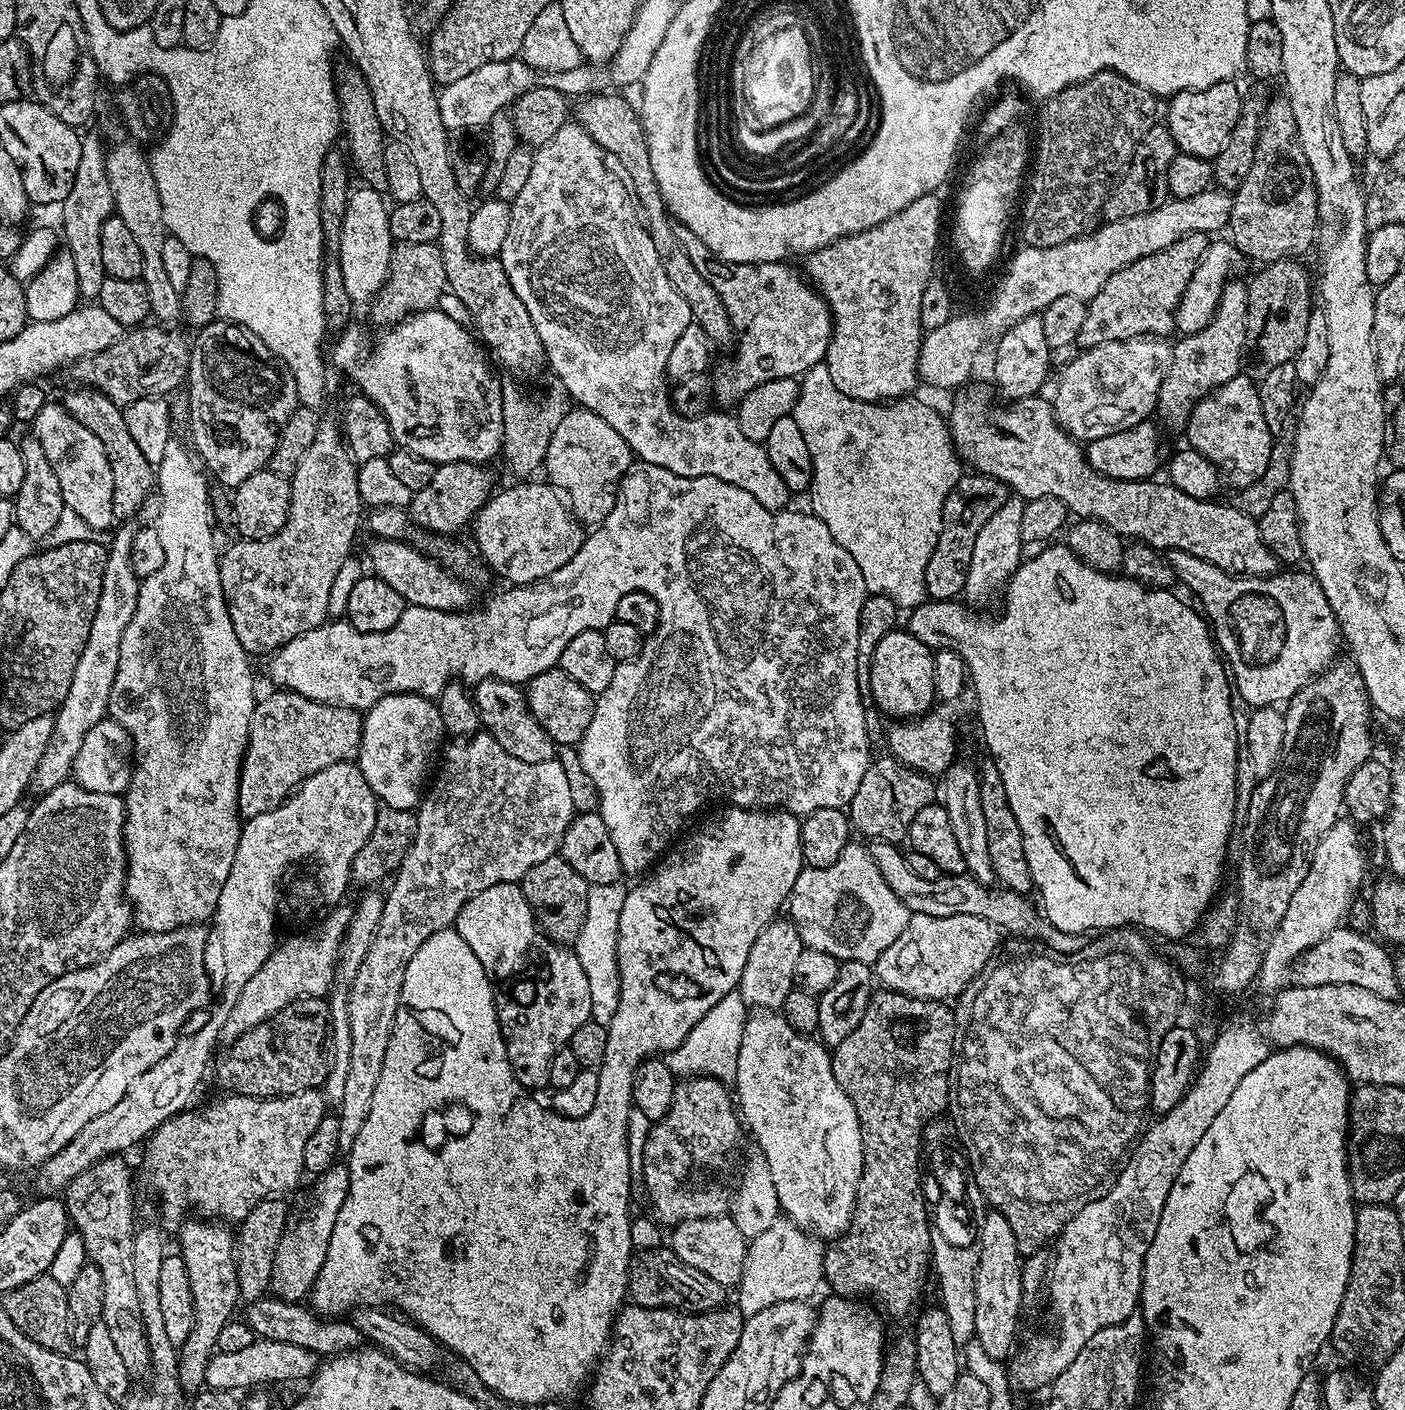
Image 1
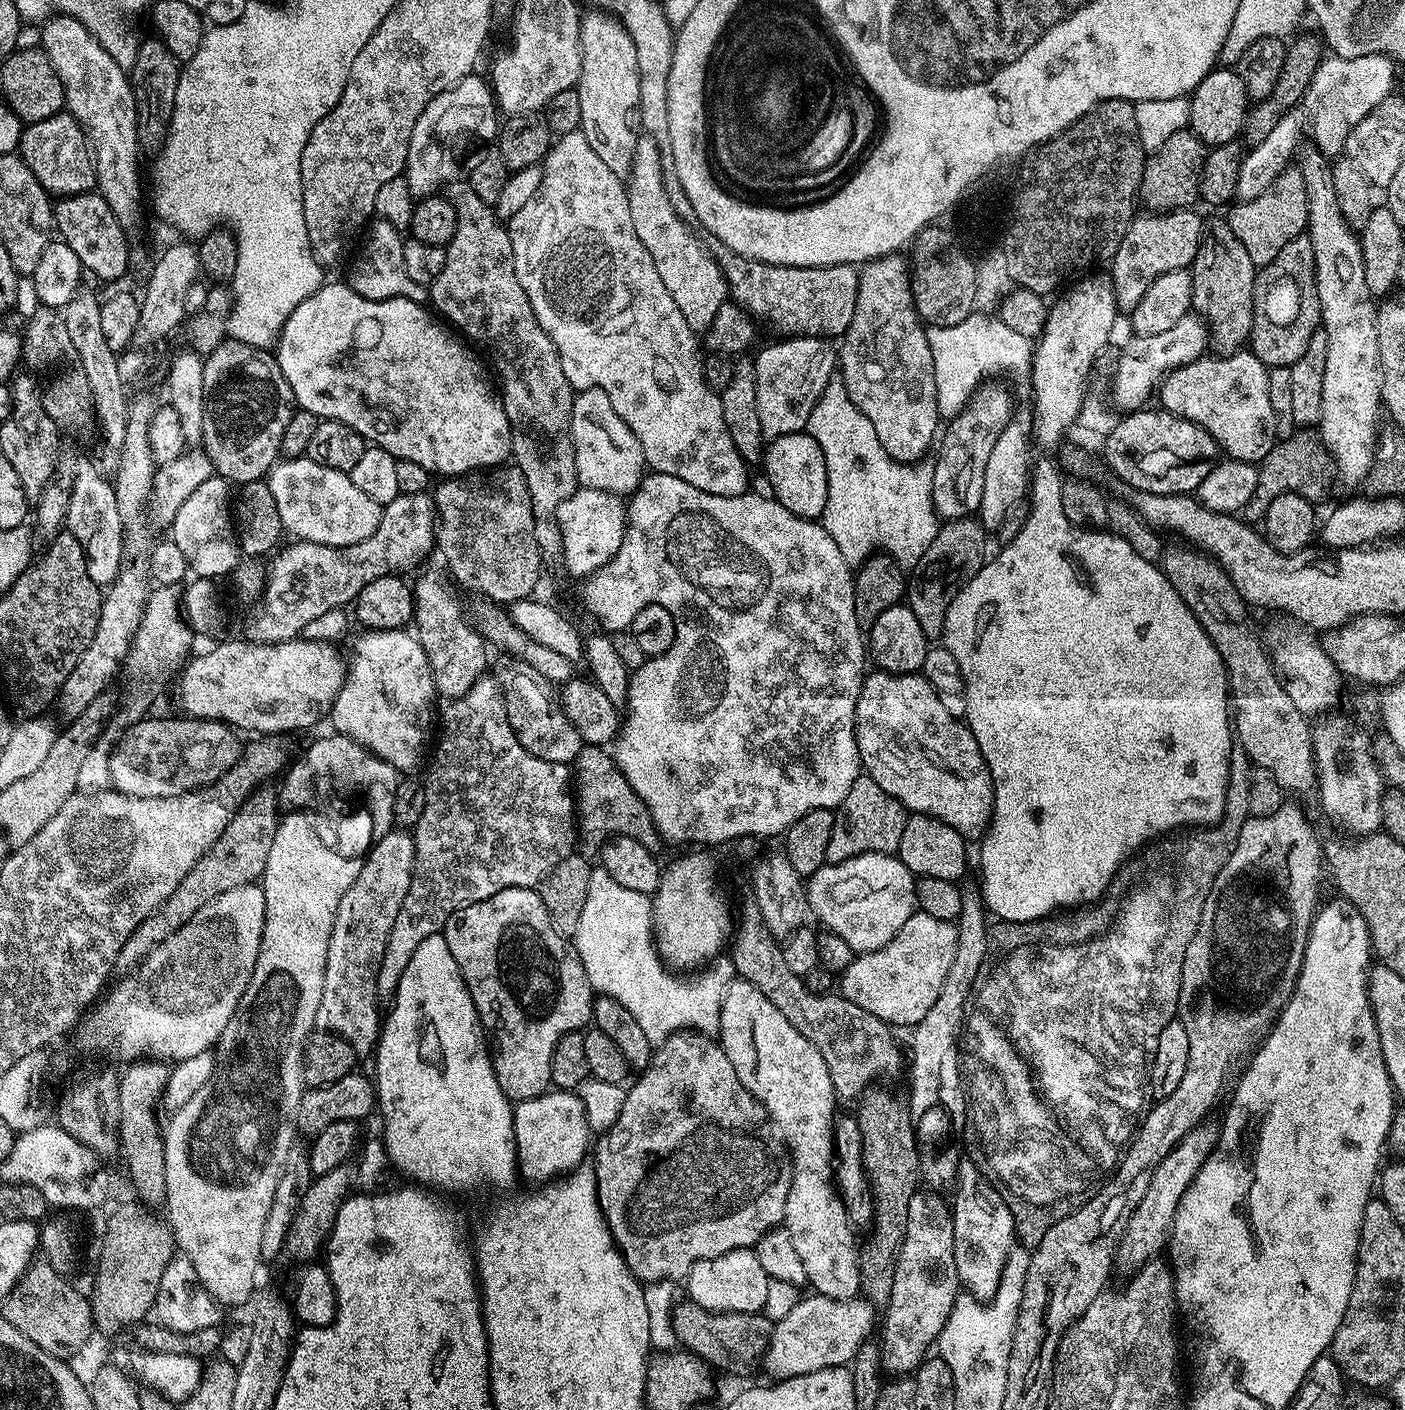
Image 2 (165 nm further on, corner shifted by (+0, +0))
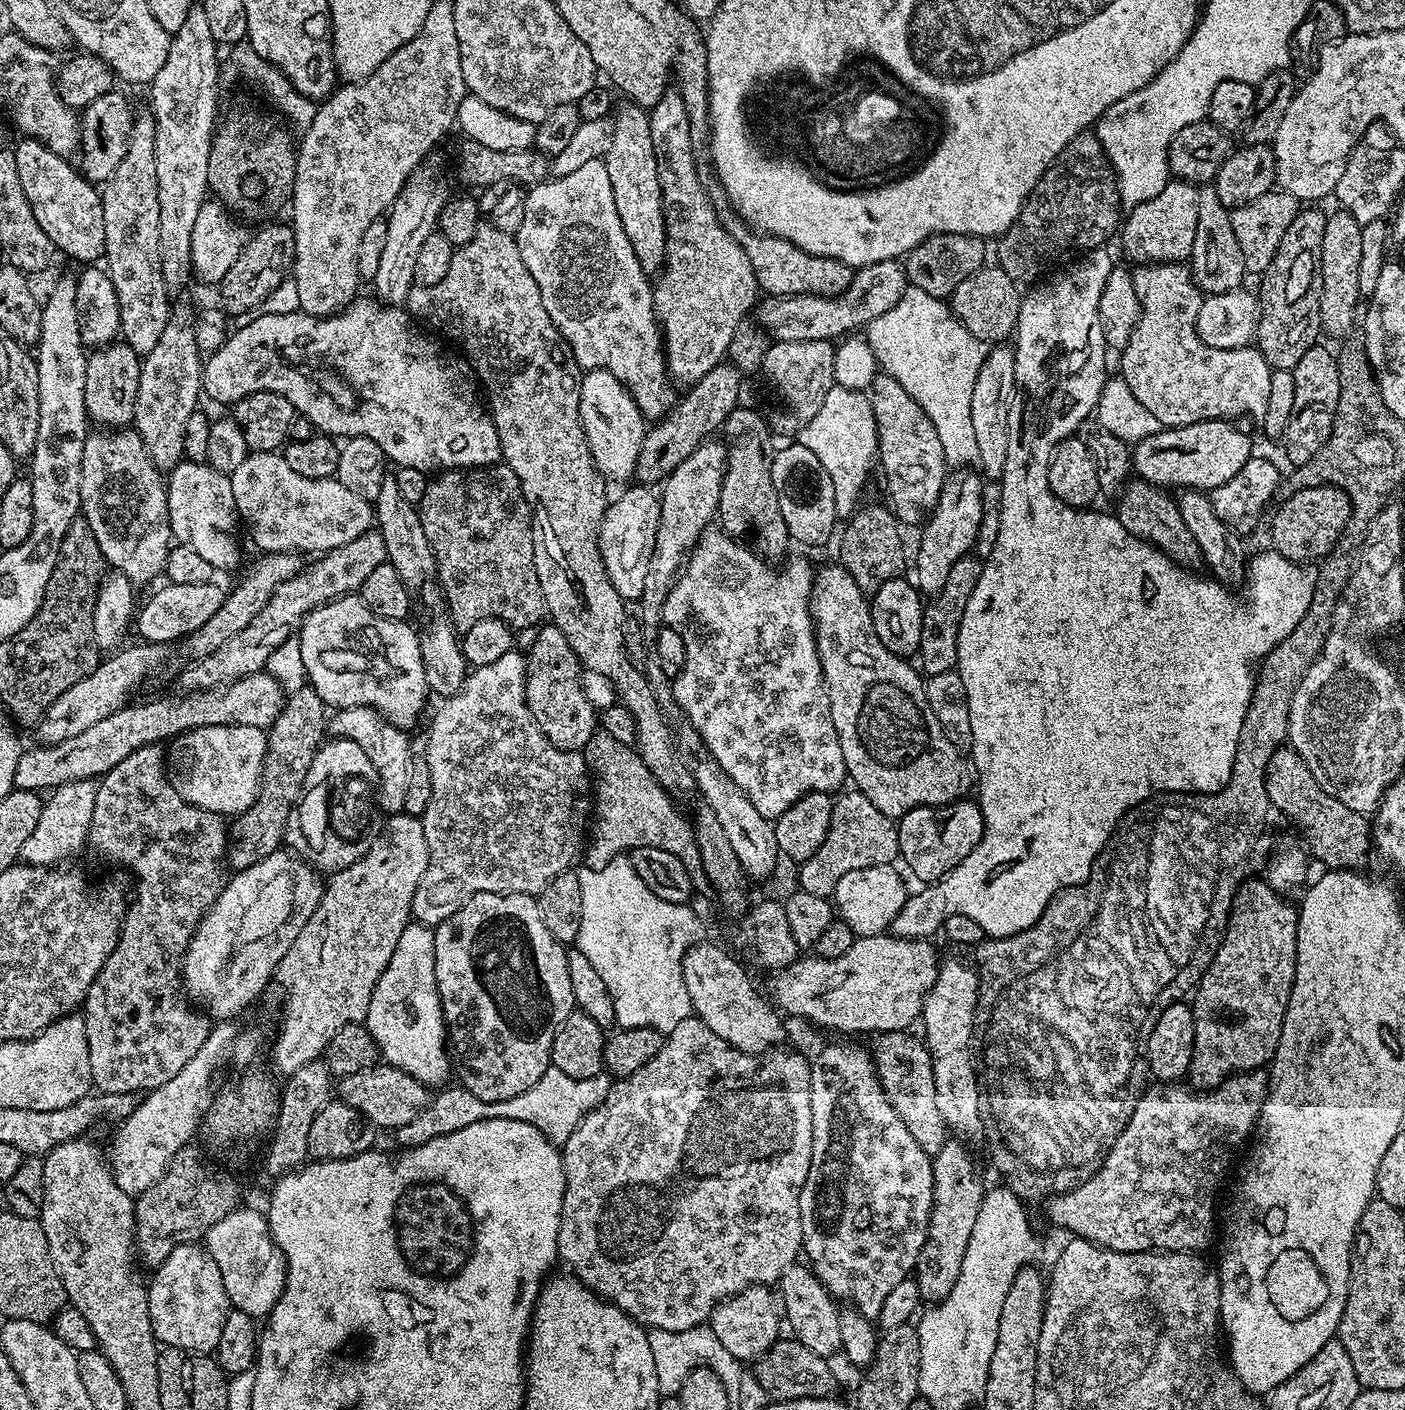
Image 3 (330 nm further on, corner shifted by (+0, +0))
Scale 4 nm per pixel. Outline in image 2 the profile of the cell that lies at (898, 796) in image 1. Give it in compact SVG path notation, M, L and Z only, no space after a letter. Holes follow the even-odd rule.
M861 774L850 786L850 794L835 809L834 834L830 834L830 842L826 846L826 861L829 864L846 862L846 858L854 858L867 852L899 853L902 842L902 830L906 830L909 813L874 778Z

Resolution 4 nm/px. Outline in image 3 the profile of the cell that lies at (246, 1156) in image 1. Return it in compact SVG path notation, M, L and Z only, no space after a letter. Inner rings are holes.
M377 1063L374 1068L358 1070L358 1074L341 1076L338 1080L338 1096L354 1110L358 1110L377 1129L395 1130L398 1126L406 1126L406 1122L418 1118L430 1101L430 1092L421 1080L406 1074L406 1070L395 1068L392 1064Z

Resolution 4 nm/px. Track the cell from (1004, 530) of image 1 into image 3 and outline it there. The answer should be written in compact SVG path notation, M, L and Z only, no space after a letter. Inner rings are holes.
M996 346L989 351L982 370L978 370L978 378L974 380L974 394L970 396L970 420L974 422L974 439L978 441L978 468L992 482L999 481L1006 464L1008 410L1017 395L1014 378L1016 353L1011 347L1006 347Z

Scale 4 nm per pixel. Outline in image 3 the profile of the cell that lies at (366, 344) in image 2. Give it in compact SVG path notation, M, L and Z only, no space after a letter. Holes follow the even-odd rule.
M357 298L352 303L330 316L312 316L308 312L295 311L290 314L256 314L251 317L249 324L244 324L240 329L229 335L228 341L216 352L211 353L202 364L202 392L216 404L228 404L235 406L239 400L244 400L254 392L276 392L282 398L286 398L292 404L293 409L299 415L310 418L313 429L317 433L327 434L333 438L347 438L349 436L365 436L383 450L393 465L402 468L422 470L429 474L437 470L459 470L461 468L483 468L489 464L497 463L501 459L500 439L496 433L496 427L492 421L492 413L488 411L485 401L482 399L478 381L467 361L459 355L451 356L439 339L431 340L429 333L414 319L411 314L400 306L393 306L375 299L363 300Z

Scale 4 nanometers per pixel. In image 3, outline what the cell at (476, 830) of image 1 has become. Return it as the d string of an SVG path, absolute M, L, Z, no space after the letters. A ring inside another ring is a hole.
M513 650L502 654L496 662L481 668L473 667L464 678L464 685L443 701L444 704L432 716L432 725L426 729L428 737L428 761L430 762L430 806L426 806L423 814L426 830L426 846L428 847L428 865L426 874L422 874L422 882L418 882L418 890L412 903L412 920L417 924L435 926L442 923L450 914L454 914L462 905L474 898L479 892L517 892L537 897L541 890L558 874L569 871L572 863L577 863L586 844L586 833L590 828L590 813L594 808L594 789L588 771L588 763L584 761L583 751L571 752L562 750L542 734L538 722L534 722L534 714L530 714L530 706L526 702L526 670L528 661L525 653Z

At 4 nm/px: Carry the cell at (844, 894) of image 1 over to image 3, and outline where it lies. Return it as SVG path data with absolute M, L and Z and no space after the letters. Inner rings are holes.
M892 864L870 866L866 870L854 870L838 881L831 899L839 919L844 920L855 932L857 937L878 936L891 929L898 910L907 902L910 888L904 885L904 880L895 872Z

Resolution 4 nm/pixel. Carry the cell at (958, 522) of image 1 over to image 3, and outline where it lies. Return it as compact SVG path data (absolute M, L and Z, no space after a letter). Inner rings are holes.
M969 554L954 562L946 584L925 603L922 618L922 642L918 660L924 663L922 672L925 677L943 672L951 672L956 667L958 658L958 630L962 622L962 614L966 614L966 602L970 602L970 594L974 594L974 586L978 586L978 578L984 569L983 563L975 555Z

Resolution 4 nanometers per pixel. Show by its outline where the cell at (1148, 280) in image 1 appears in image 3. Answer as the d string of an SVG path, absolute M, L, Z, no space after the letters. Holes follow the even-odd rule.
M1184 178L1169 179L1168 185L1162 190L1162 194L1154 194L1146 202L1135 205L1132 212L1127 213L1122 227L1118 232L1118 241L1124 247L1124 252L1133 260L1133 265L1146 264L1179 264L1187 261L1192 255L1194 246L1194 234L1198 230L1198 202L1196 201L1197 189L1191 188L1189 181Z

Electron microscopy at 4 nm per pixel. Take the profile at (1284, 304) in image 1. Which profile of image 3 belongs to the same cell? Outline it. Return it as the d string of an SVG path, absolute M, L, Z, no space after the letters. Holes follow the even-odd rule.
M1316 206L1305 207L1290 222L1290 226L1282 234L1282 242L1278 242L1278 254L1274 254L1274 262L1262 274L1264 280L1258 287L1258 299L1260 302L1260 317L1256 323L1255 347L1266 358L1268 365L1275 369L1291 369L1298 366L1302 354L1310 350L1322 336L1320 326L1320 299L1322 298L1322 234L1326 234L1326 222L1328 216L1320 213Z

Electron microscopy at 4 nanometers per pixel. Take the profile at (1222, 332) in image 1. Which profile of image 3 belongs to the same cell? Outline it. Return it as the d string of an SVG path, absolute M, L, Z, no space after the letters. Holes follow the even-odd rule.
M1201 187L1196 194L1198 202L1198 230L1194 234L1194 246L1190 257L1192 279L1200 291L1213 296L1229 292L1245 283L1246 273L1242 262L1242 246L1234 238L1234 226L1230 209L1218 202L1215 187Z

